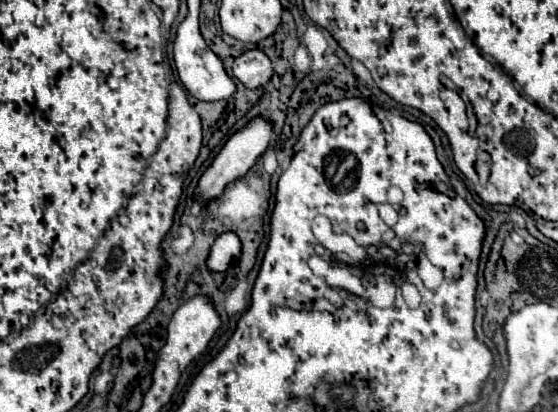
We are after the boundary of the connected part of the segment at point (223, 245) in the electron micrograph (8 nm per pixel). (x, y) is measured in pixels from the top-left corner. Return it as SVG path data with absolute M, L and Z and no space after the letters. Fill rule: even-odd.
M223 233L215 239L209 257L207 257L207 269L213 273L223 273L229 269L231 261L235 259L235 255L241 257L241 243L237 239L237 235L233 233Z

